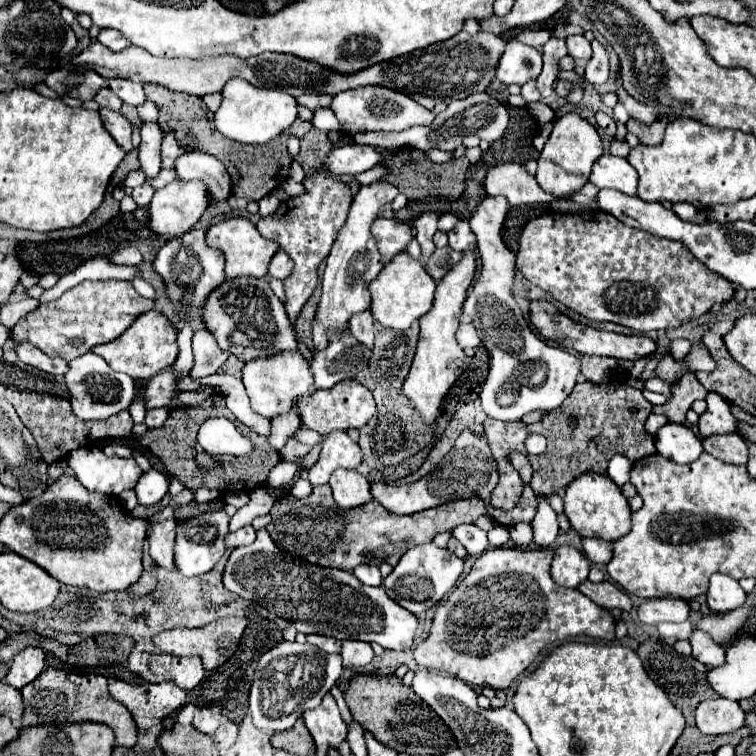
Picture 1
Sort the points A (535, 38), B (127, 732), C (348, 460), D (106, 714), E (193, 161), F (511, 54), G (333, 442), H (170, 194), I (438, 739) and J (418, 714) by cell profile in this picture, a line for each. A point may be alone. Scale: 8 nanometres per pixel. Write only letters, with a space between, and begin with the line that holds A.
A
B D
C G
E
F
H
I J

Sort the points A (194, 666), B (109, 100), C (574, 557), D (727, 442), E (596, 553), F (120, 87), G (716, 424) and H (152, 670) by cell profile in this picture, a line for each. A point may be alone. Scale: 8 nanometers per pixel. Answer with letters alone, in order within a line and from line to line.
A H
B
C
D
E
F
G

